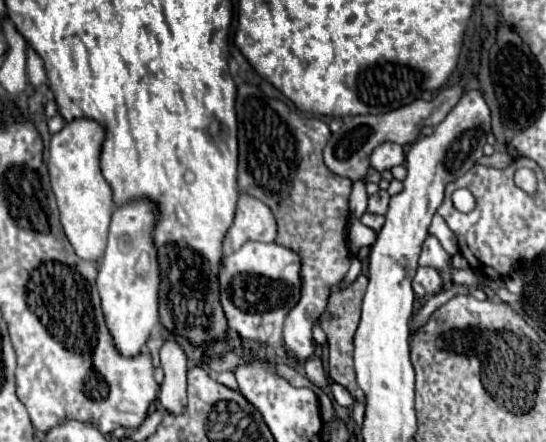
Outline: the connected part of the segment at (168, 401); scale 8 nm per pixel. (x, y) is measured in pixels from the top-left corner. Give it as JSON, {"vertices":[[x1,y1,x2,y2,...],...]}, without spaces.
{"vertices":[[166,340,160,350,164,382,160,386,160,406,166,412,182,414,186,408,186,372,188,358,178,342]]}

